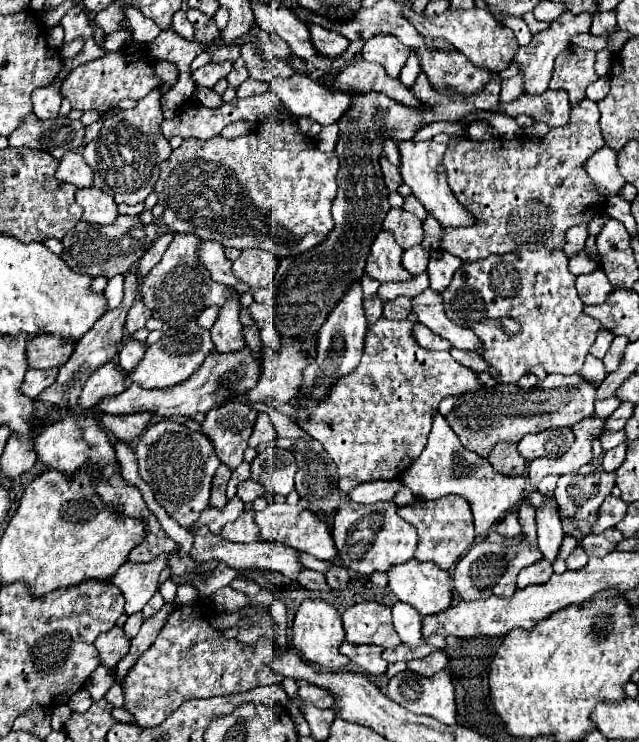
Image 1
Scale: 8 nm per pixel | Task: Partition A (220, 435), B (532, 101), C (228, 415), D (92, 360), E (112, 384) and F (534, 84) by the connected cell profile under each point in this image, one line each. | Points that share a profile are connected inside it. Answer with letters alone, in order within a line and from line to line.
A C
B
D
E
F

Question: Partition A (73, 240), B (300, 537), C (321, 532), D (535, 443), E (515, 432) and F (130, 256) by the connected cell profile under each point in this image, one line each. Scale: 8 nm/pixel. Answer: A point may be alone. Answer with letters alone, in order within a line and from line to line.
A F
B C
D
E

